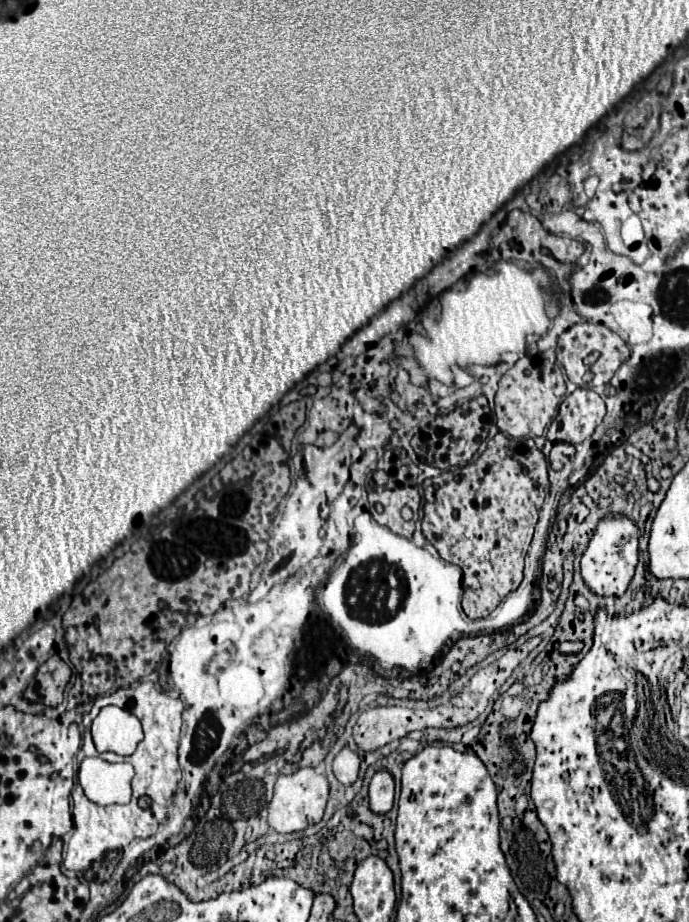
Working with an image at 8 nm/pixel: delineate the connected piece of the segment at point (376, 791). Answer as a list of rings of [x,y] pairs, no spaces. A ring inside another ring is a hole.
[[[388,772],[374,774],[370,782],[370,808],[376,814],[384,814],[392,808],[394,802],[394,780]]]

